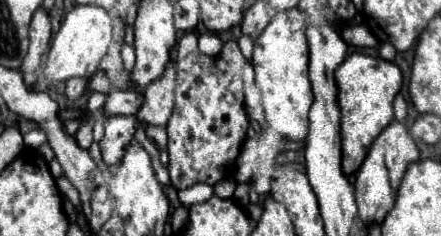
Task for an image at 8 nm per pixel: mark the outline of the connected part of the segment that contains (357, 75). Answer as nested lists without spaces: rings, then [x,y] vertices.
[[[351,54],[337,68],[335,80],[339,86],[341,106],[341,138],[343,138],[343,172],[353,174],[363,164],[369,146],[393,122],[393,100],[401,90],[401,70],[397,64],[367,54]]]

